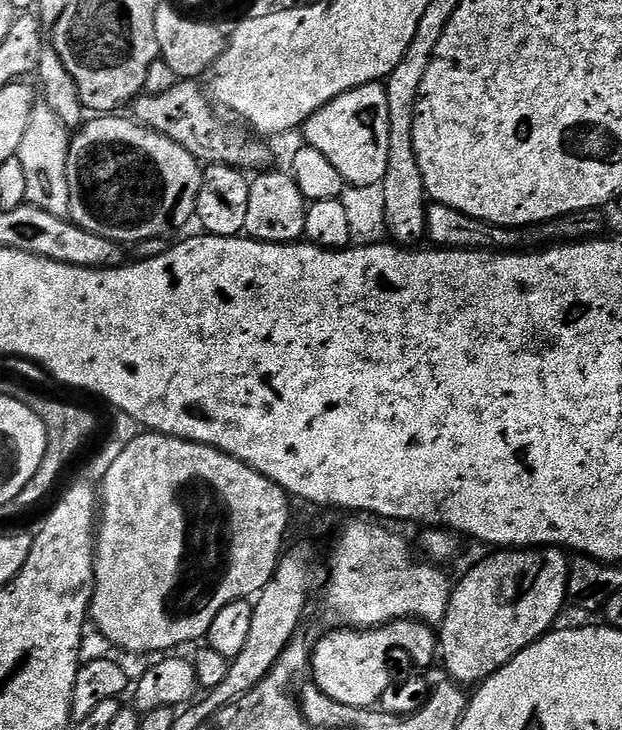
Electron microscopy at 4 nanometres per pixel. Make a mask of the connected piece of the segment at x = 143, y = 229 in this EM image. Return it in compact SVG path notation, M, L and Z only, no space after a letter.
M100 114L75 129L68 151L71 223L129 246L135 240L156 240L175 228L184 228L196 215L198 190L202 186L202 164L178 142L137 124L124 114Z

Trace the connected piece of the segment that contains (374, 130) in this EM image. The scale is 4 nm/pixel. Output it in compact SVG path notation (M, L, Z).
M377 82L343 92L305 122L302 135L307 147L326 154L326 158L334 162L334 170L342 174L345 185L364 187L382 183L386 178L386 162L390 158L390 106L386 106L384 84Z

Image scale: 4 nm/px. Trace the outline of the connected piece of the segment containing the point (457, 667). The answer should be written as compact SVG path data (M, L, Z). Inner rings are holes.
M507 549L492 555L455 583L446 614L438 626L438 648L447 670L445 673L464 686L483 683L522 649L551 631L562 608L567 605L570 560L563 549Z

